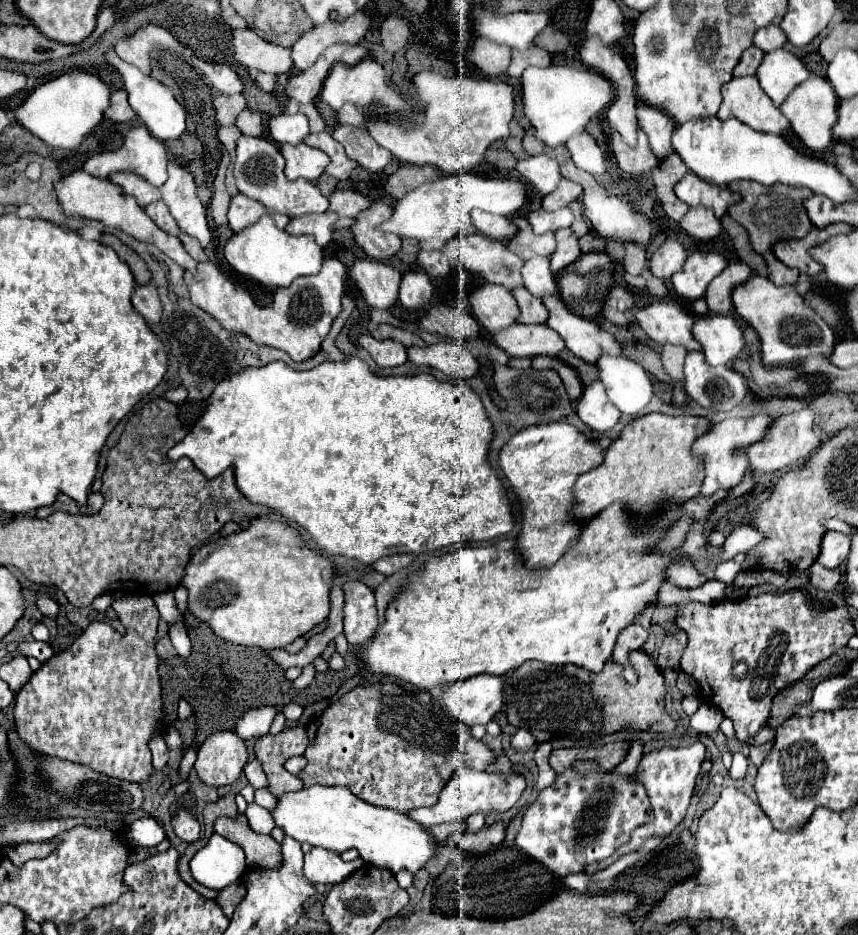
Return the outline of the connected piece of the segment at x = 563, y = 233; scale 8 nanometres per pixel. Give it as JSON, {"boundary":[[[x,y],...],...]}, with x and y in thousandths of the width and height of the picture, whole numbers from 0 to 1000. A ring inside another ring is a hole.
{"boundary":[[[649,245],[647,253],[649,253],[649,264],[640,277],[642,277],[642,290],[652,292],[677,273],[677,266],[668,245]]]}

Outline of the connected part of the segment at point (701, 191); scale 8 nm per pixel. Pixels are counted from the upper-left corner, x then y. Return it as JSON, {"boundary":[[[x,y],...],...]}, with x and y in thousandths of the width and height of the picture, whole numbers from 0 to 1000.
{"boundary":[[[805,183],[787,198],[787,209],[794,211],[794,215],[798,215],[801,219],[819,219],[824,224],[831,224],[836,232],[843,232],[847,228],[847,221],[857,217],[847,200],[826,198]]]}

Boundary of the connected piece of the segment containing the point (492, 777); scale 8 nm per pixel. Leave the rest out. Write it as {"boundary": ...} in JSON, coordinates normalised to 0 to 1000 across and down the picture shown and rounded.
{"boundary":[[[537,820],[528,827],[528,831],[521,835],[516,846],[512,848],[512,857],[505,863],[491,863],[477,867],[477,872],[488,878],[495,884],[505,884],[519,878],[542,878],[551,870],[563,872],[584,872],[593,861],[600,861],[612,844],[612,831],[610,829],[582,829],[582,827],[558,827],[547,820]]]}

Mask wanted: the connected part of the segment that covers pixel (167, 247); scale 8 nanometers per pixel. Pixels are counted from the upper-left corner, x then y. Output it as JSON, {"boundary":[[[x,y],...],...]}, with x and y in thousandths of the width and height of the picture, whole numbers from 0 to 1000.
{"boundary":[[[90,181],[76,189],[71,189],[66,196],[64,196],[64,204],[66,204],[66,211],[69,211],[69,217],[73,221],[73,226],[78,230],[92,230],[92,232],[99,232],[99,234],[111,234],[111,236],[118,236],[120,241],[125,243],[139,243],[141,247],[155,251],[157,256],[162,258],[169,258],[169,260],[176,260],[181,262],[183,266],[188,266],[192,273],[197,273],[202,279],[206,279],[213,288],[223,290],[227,288],[227,277],[220,275],[220,271],[213,266],[211,258],[197,249],[192,249],[190,245],[185,245],[181,241],[181,236],[169,228],[167,221],[160,219],[160,215],[155,211],[143,211],[141,204],[136,202],[134,196],[129,194],[118,194],[104,185],[99,185],[97,181]]]}

